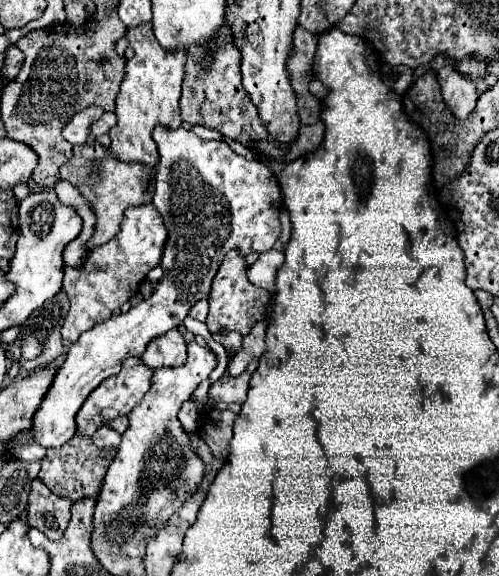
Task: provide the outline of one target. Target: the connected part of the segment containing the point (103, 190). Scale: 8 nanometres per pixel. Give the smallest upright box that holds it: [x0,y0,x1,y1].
[59,141,155,249]

